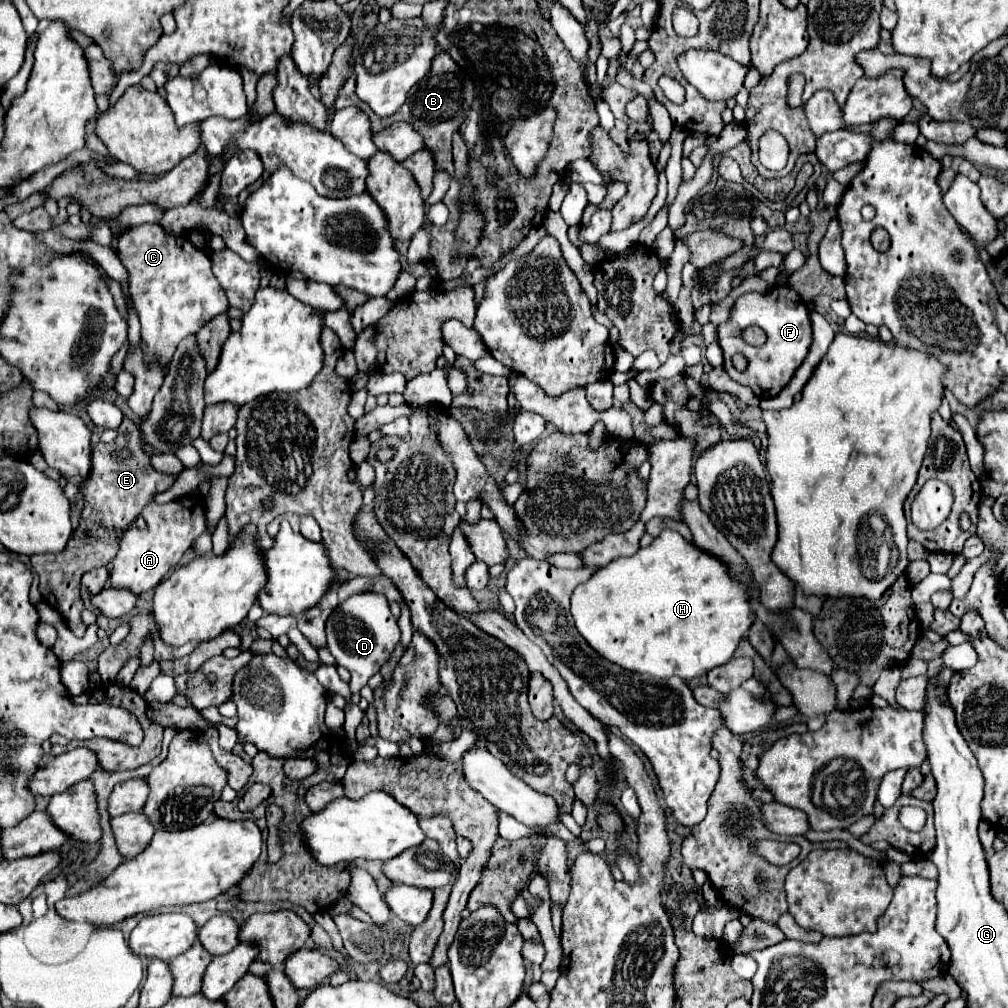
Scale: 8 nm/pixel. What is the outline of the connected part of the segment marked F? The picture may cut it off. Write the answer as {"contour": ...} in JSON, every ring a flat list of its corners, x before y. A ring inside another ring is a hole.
{"contour":[[778,284,764,294,760,294,760,292,742,294,730,310,730,318,718,326,718,344,724,352,724,368,732,380,736,380,740,384,742,384,742,380,746,380,744,386,752,388,752,392,762,400,774,398,790,382,796,368,802,364,804,356,810,350,812,330,810,330,808,308,802,302,802,298,798,296,798,292,788,284],[752,324,760,326,767,335,765,344,760,348,754,348,742,340,742,330],[738,352,744,354,748,360,748,366,746,366,746,370,750,370,748,376,746,376,746,370,744,370,744,374,738,374,738,370,732,366,730,356,734,356]]}

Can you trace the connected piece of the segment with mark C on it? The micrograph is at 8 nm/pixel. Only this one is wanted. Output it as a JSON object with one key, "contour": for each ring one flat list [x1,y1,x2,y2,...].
{"contour":[[160,224,132,226,120,236,118,258,128,270,130,296,142,322,144,360,160,358,168,364,182,338,228,310,228,298,210,270,210,254,192,246,186,234,166,236]]}

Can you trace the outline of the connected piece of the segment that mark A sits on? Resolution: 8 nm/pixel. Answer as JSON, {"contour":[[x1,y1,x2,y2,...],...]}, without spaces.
{"contour":[[184,496,170,504,152,502,142,510,142,518,148,526,144,530,130,526,120,540,116,558,110,562,110,586,128,588,134,594,156,588,156,584,162,582,164,576,180,562,182,554,192,546,192,542,206,532,204,502,200,498]]}

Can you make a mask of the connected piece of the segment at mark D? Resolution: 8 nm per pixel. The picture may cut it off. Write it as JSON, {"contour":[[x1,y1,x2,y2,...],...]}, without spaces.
{"contour":[[358,594,340,604,326,622,326,638,328,650,336,658,338,666,348,668,352,674,350,690,360,692,360,688,368,682,368,678,380,670,380,666,390,658,394,646,400,640,400,630,396,618,390,614,388,600,380,594]]}

